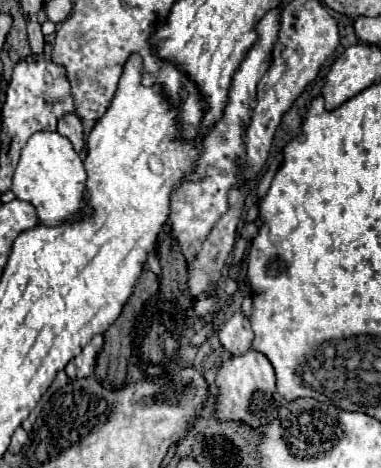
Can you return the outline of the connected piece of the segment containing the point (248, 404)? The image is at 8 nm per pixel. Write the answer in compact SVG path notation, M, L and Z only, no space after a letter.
M249 349L243 355L233 355L229 357L217 371L215 379L219 387L219 399L217 399L217 411L215 417L225 421L225 419L243 419L251 427L263 427L269 421L269 405L273 401L275 393L275 371L271 361L255 351Z

